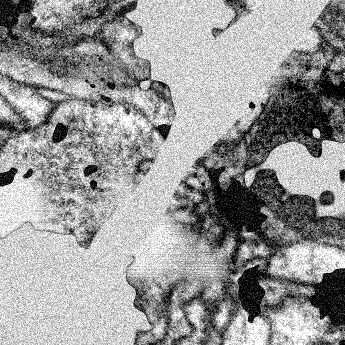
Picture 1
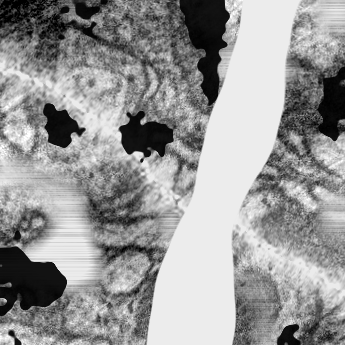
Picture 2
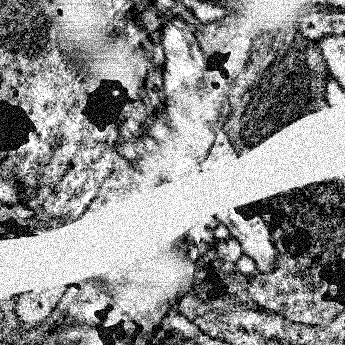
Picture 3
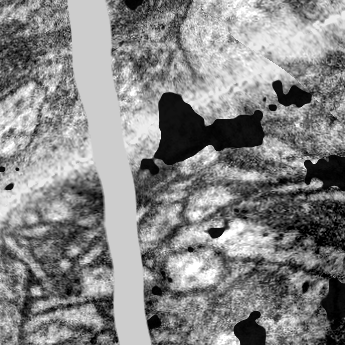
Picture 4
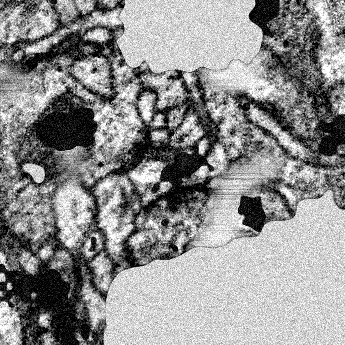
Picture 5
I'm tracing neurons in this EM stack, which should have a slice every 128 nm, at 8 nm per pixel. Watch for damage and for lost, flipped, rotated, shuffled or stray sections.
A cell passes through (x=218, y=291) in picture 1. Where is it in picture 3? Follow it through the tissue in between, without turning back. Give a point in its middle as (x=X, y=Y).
(x=149, y=15)

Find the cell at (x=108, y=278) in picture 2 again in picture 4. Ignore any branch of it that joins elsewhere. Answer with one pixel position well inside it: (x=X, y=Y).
(x=190, y=271)

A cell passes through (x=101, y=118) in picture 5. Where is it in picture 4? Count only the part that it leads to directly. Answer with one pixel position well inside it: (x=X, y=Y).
(x=270, y=321)

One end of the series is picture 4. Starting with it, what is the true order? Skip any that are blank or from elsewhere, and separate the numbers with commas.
4, 2, 5, 3, 1

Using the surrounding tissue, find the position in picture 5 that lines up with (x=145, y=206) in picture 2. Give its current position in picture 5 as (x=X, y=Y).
(x=137, y=191)

